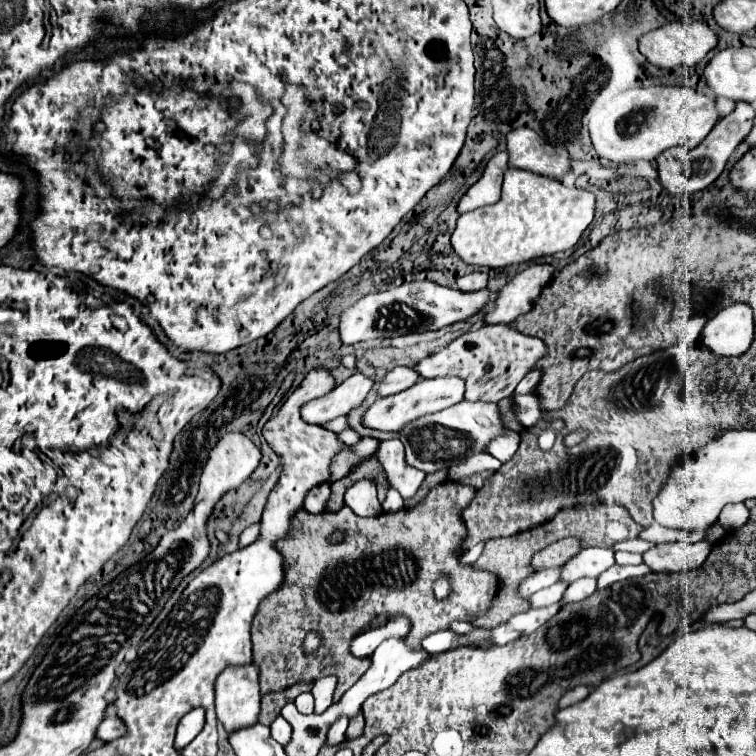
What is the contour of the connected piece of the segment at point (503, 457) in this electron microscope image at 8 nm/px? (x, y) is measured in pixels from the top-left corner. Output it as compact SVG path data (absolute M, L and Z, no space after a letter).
M514 431L502 433L500 437L494 437L494 441L488 443L488 447L484 447L484 453L490 453L492 457L496 457L498 461L506 463L510 461L520 444L520 434Z

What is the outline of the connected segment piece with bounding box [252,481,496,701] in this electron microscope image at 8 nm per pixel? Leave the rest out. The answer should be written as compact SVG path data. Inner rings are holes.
M444 481L436 485L416 507L400 509L396 513L380 513L378 517L358 517L350 507L342 507L338 513L312 515L304 509L302 513L296 513L296 517L292 517L292 529L288 529L288 537L276 543L276 549L280 549L280 555L284 557L284 585L260 601L252 621L252 655L260 667L260 691L282 691L294 683L312 683L334 673L338 675L334 701L338 701L370 665L370 657L356 659L350 655L350 641L368 625L370 619L380 615L410 617L412 629L406 635L406 643L410 647L420 647L420 641L426 635L446 629L450 621L466 621L468 617L486 611L496 595L496 577L492 577L488 571L474 569L472 565L460 565L460 555L456 553L466 533L460 513L474 499L474 493L474 487L462 485L458 481ZM336 527L346 531L346 539L338 545L332 545L328 543L328 535ZM442 573L450 575L452 591L444 601L436 601L432 585ZM310 631L318 631L322 643L316 651L306 653L302 643Z

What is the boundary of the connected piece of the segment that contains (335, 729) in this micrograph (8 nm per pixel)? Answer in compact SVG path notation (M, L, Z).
M348 717L336 719L336 723L332 725L330 735L326 739L326 745L340 745L340 743L344 743L344 731L346 731L346 727L348 727Z

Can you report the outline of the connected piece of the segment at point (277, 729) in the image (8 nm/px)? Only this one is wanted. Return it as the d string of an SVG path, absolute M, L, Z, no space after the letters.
M278 715L278 717L270 723L270 733L272 733L272 737L274 737L280 745L286 745L286 743L290 741L292 727L288 725L288 721L286 721L282 715Z

